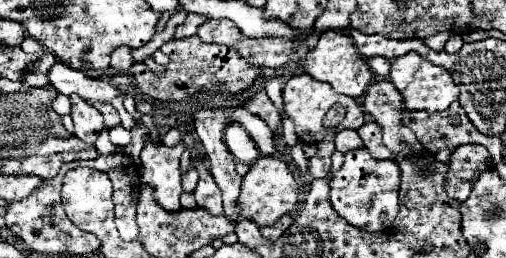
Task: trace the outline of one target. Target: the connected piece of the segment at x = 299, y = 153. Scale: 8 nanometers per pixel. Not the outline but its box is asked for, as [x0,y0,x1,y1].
[291,144,308,173]

